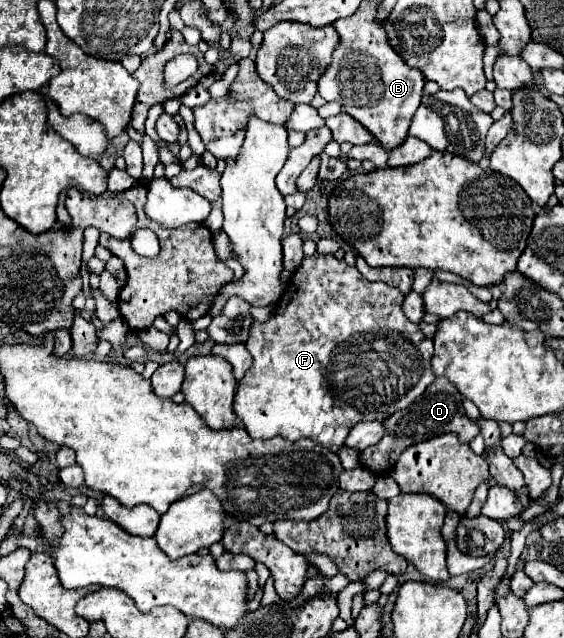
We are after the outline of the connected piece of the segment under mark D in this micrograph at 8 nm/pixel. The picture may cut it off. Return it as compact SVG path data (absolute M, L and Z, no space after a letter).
M435 378L435 382L425 390L421 400L415 400L409 408L399 410L385 420L385 436L377 444L373 444L361 452L363 466L367 466L377 476L385 476L395 468L399 454L407 446L417 444L421 440L429 440L433 436L445 434L445 432L457 434L461 442L471 442L479 434L479 426L467 418L461 400L463 400L461 394L457 392L457 388L453 384L449 384L449 380Z

